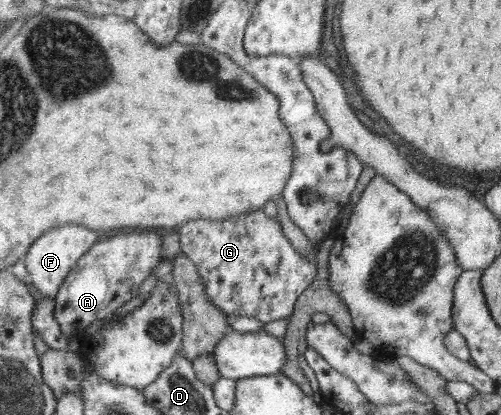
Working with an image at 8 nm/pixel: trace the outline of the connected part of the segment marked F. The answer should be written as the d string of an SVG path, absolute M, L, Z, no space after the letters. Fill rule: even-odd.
M65 225L65 227L57 227L47 231L30 247L23 258L29 273L28 280L43 297L55 298L71 270L92 248L91 245L95 241L97 241L97 233L87 227L81 227L81 225Z

